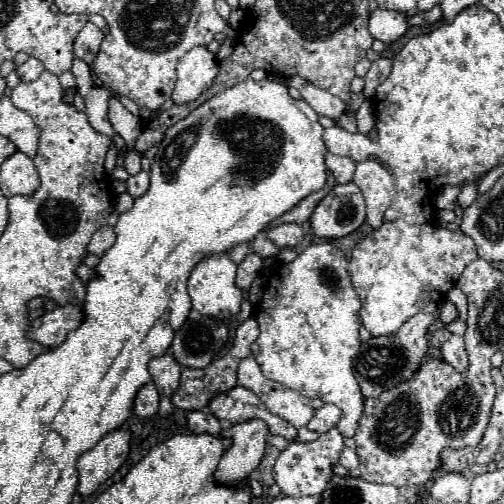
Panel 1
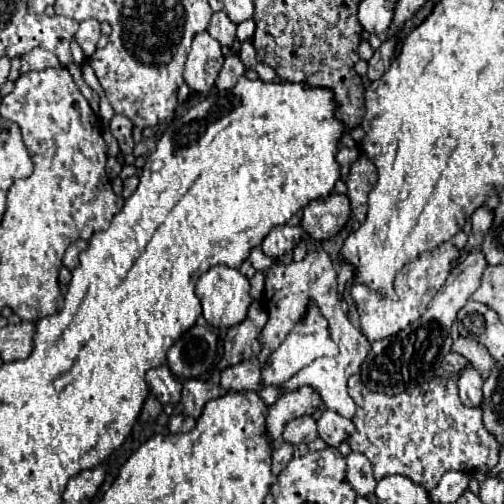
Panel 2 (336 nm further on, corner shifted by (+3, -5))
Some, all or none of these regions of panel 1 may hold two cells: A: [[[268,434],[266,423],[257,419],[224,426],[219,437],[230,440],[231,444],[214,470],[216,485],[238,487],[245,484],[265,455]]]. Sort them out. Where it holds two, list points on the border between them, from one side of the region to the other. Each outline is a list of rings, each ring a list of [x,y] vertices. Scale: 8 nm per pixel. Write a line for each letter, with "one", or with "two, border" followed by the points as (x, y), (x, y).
A: one

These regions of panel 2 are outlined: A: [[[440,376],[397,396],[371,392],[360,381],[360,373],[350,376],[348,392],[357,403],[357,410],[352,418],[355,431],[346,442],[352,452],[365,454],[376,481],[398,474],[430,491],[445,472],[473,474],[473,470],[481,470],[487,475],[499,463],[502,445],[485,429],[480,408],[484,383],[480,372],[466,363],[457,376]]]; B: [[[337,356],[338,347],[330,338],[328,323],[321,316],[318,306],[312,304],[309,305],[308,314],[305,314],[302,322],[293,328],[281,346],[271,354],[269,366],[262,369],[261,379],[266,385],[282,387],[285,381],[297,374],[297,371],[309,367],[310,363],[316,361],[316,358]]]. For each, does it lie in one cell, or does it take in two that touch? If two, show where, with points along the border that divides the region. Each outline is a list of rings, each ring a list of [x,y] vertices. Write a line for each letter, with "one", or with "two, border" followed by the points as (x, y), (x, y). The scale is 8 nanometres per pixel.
A: two, border (455, 376), (458, 397), (466, 405), (479, 406)
B: one

